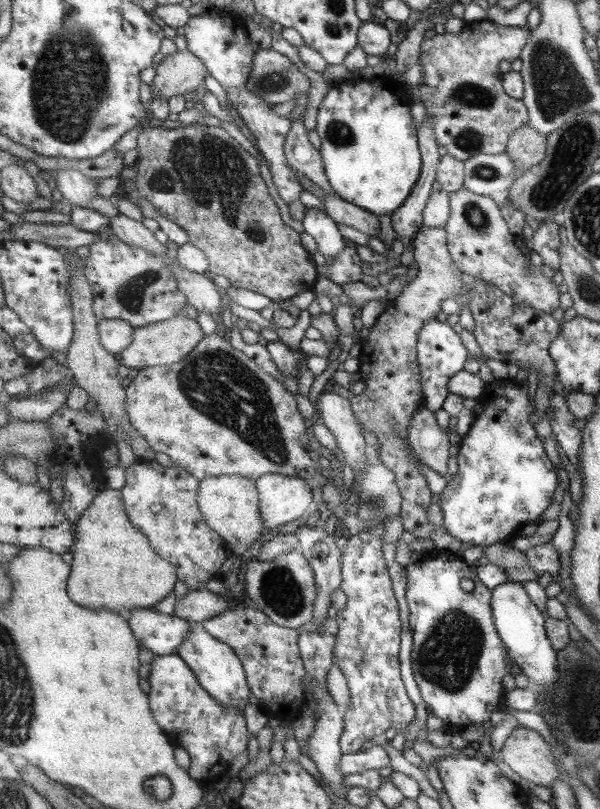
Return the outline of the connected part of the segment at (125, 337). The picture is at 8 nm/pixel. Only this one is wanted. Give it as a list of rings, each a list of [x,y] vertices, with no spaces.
[[[104,320],[99,323],[103,346],[118,356],[133,344],[136,328],[126,320]]]

